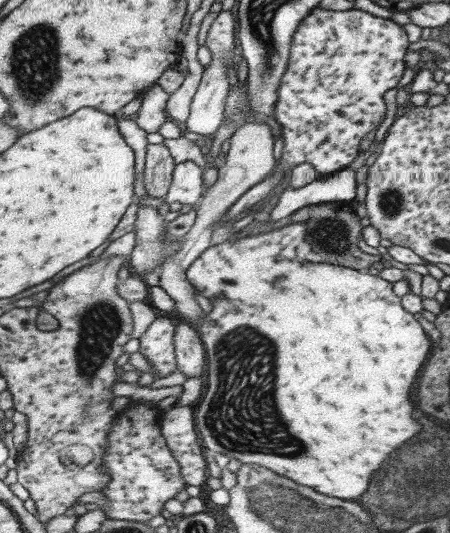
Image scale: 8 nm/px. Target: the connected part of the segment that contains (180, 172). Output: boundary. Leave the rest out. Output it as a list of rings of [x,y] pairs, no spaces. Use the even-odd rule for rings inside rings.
[[[190,160],[175,164],[172,184],[166,196],[165,203],[193,204],[201,198],[203,191],[202,169]]]

